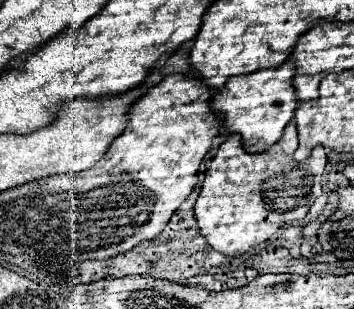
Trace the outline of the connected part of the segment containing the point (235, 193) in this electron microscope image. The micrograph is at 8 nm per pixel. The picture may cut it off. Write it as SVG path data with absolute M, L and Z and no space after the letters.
M230 135L218 147L194 205L200 233L214 251L226 257L242 255L248 249L264 243L278 227L288 225L292 215L288 215L288 211L276 211L276 207L268 207L268 199L264 199L264 177L272 167L284 167L288 161L292 161L292 155L280 151L278 147L258 155L246 153L238 135Z

